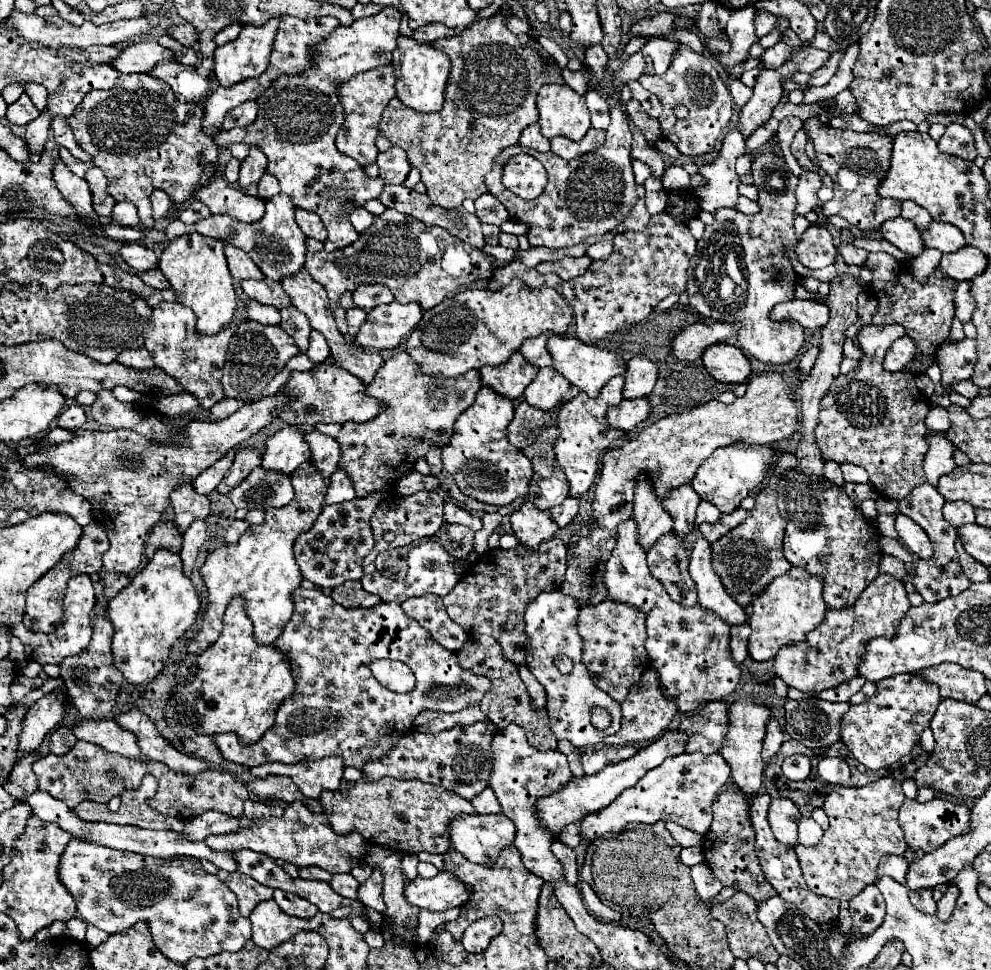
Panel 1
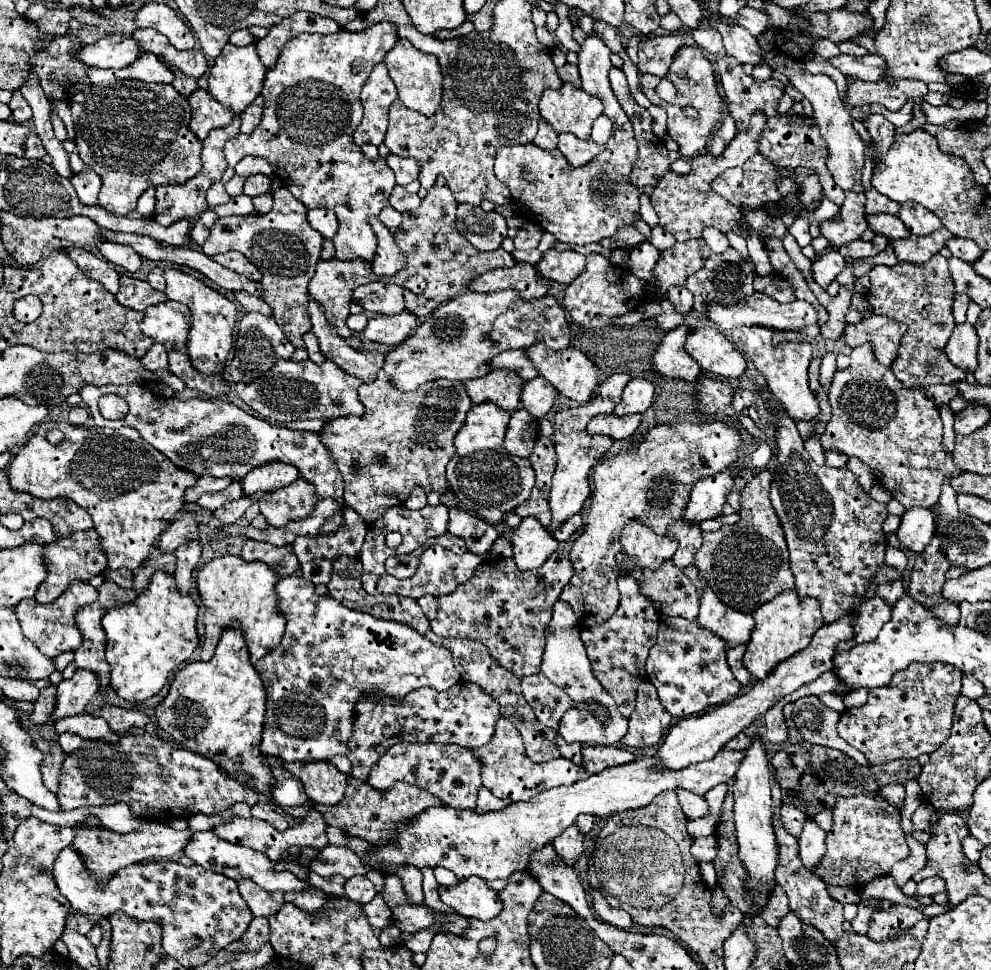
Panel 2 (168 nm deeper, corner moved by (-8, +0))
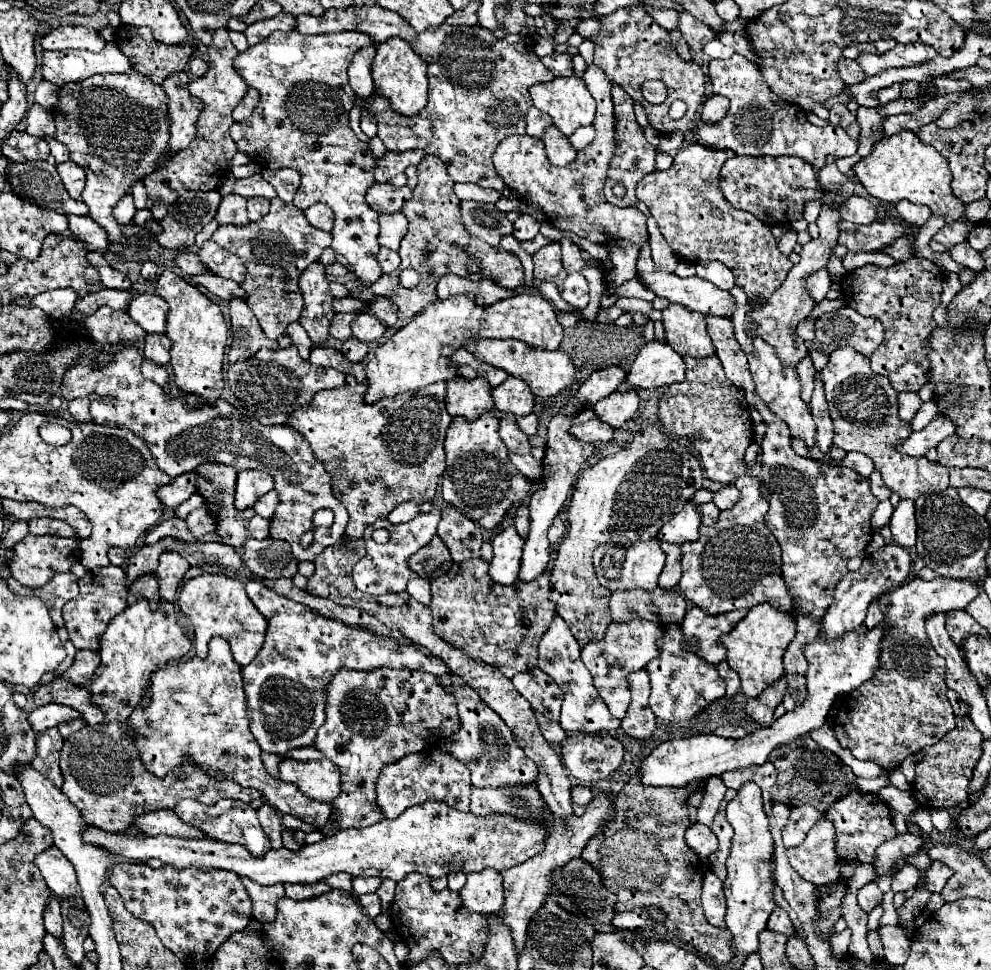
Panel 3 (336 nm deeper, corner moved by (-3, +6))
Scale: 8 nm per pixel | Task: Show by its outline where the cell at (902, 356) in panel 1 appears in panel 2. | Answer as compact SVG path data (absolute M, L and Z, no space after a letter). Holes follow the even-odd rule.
M870 315L860 319L858 323L846 323L842 331L842 341L848 347L870 343L876 361L880 365L890 367L898 351L898 341L904 333L906 333L904 323L898 323L882 315Z

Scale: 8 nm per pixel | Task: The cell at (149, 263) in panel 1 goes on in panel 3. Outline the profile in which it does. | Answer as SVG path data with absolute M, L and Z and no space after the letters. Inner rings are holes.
M69 215L69 231L87 243L89 249L105 253L109 249L109 239L105 235L105 229L101 229L99 223L95 223L91 217L75 217Z

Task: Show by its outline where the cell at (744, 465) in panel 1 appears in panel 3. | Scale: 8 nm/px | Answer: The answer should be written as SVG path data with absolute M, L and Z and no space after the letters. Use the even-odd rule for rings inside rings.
M687 501L685 507L677 515L673 515L669 523L661 527L657 539L671 541L671 543L695 541L699 537L699 525L701 525L701 511L697 503Z

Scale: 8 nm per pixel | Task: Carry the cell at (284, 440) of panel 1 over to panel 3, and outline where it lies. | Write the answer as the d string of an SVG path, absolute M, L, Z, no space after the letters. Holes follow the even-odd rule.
M239 471L235 487L235 507L251 507L261 495L273 489L273 477L267 471Z

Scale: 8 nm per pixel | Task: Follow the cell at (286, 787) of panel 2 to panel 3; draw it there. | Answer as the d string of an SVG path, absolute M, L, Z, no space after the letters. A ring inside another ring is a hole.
M262 752L261 758L267 772L272 777L278 779L280 777L278 764L279 764L279 761L281 761L281 757L279 757L279 755L275 755L272 753Z

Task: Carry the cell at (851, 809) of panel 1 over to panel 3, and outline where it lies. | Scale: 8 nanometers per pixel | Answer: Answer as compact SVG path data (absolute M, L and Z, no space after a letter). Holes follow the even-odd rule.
M853 791L835 801L825 817L835 825L835 851L841 863L871 863L877 857L877 847L897 835L887 803L875 793Z

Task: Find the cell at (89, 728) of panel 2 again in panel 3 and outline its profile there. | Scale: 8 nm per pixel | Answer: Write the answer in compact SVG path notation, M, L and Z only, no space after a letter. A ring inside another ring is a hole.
M43 705L29 713L29 723L35 733L57 727L59 723L69 721L69 719L83 719L83 715L77 715L77 711L65 705Z

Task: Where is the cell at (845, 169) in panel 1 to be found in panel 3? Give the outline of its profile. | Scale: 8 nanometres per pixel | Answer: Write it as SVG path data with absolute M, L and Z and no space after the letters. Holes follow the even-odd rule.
M737 53L731 59L713 59L709 63L709 79L715 91L731 101L731 109L717 125L699 121L695 129L697 143L729 147L737 155L797 155L813 167L821 165L819 161L823 161L823 157L819 149L823 147L823 127L811 125L799 105L785 103L779 95L773 95L757 65Z

